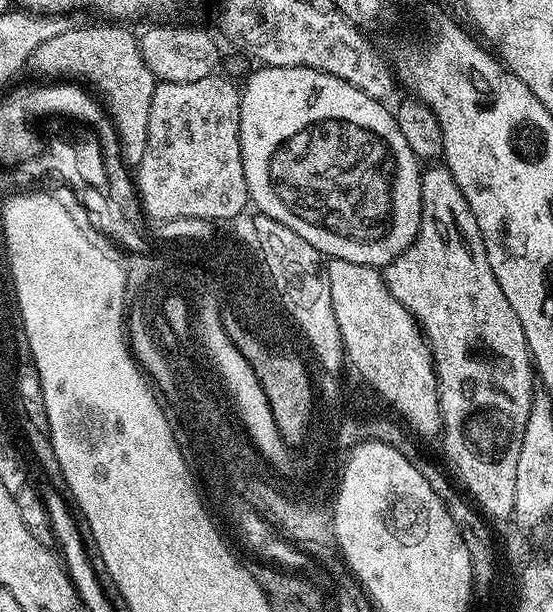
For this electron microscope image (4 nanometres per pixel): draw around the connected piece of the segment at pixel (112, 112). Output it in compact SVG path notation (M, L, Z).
M71 25L60 36L40 44L32 52L28 66L42 77L39 79L65 80L89 87L114 122L127 167L137 168L140 160L144 160L144 147L148 144L148 112L152 112L156 79L148 64L144 64L138 34L126 27L129 25L112 25L116 26Z

